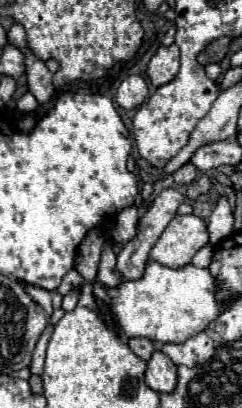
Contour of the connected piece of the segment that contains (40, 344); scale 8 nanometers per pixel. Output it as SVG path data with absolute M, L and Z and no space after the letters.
M47 325L45 331L41 333L39 341L37 341L37 347L33 351L33 361L31 361L31 373L35 375L41 375L43 373L43 363L45 363L45 349L47 349L47 343L51 339L51 333L53 333L53 325Z

